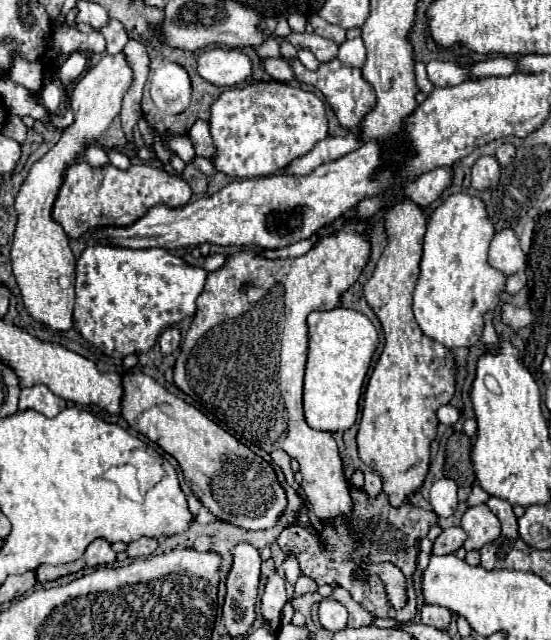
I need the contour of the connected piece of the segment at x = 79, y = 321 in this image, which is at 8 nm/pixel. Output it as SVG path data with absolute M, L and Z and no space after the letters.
M100 244L88 246L76 264L74 326L90 344L100 348L110 358L122 360L128 354L148 352L166 326L196 314L196 298L202 294L204 282L204 268L188 266L182 258L170 254L164 248L132 250Z

